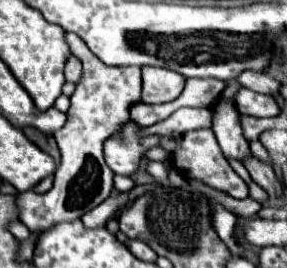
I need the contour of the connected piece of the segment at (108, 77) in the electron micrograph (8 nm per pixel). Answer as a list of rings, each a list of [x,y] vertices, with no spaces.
[[[65,33],[65,39],[67,39],[73,55],[83,63],[83,77],[77,83],[75,93],[71,95],[67,123],[63,129],[59,129],[55,133],[55,141],[61,149],[61,165],[57,167],[55,179],[53,179],[55,183],[47,193],[25,191],[25,193],[17,195],[17,207],[21,207],[19,217],[21,217],[23,225],[27,225],[27,229],[37,235],[41,235],[41,231],[45,231],[45,229],[51,229],[53,225],[81,219],[87,211],[91,211],[95,205],[103,203],[113,193],[113,171],[107,167],[107,163],[103,159],[103,141],[109,139],[125,121],[129,121],[129,107],[133,103],[141,101],[141,69],[139,67],[105,65],[85,43],[79,41],[79,37],[75,33]]]

